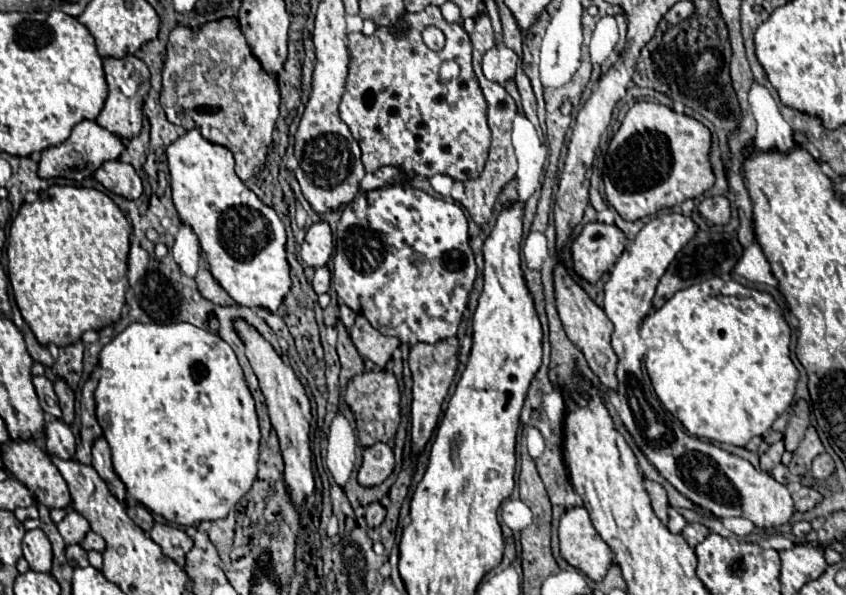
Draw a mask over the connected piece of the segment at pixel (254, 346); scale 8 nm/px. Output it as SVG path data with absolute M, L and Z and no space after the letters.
M233 318L233 328L239 334L239 338L245 344L245 356L259 380L259 388L265 396L265 404L269 408L271 424L279 436L281 452L285 460L285 484L289 486L289 494L297 506L301 506L303 498L309 496L315 488L313 472L311 472L311 450L309 450L309 422L311 422L311 404L305 394L303 384L287 366L281 356L275 352L275 348L243 318Z

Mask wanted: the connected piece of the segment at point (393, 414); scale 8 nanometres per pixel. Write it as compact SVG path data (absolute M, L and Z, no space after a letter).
M377 370L377 372L363 372L351 378L345 402L355 414L357 422L357 436L361 440L361 446L373 446L377 442L389 442L399 426L399 386L393 372Z

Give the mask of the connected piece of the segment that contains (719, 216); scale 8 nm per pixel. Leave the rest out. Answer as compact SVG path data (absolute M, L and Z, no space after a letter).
M713 196L713 198L705 198L701 204L699 204L699 214L715 224L715 226L725 226L729 224L729 218L731 218L731 206L729 206L729 200L725 196Z

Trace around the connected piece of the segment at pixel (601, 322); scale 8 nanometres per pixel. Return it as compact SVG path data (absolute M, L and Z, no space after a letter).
M559 266L555 270L555 298L557 298L557 310L563 322L563 328L569 336L569 340L583 352L589 368L597 374L601 384L605 384L609 390L617 390L617 354L611 346L611 334L613 334L613 322L607 318L603 308L599 308L583 288L579 288L569 272Z

